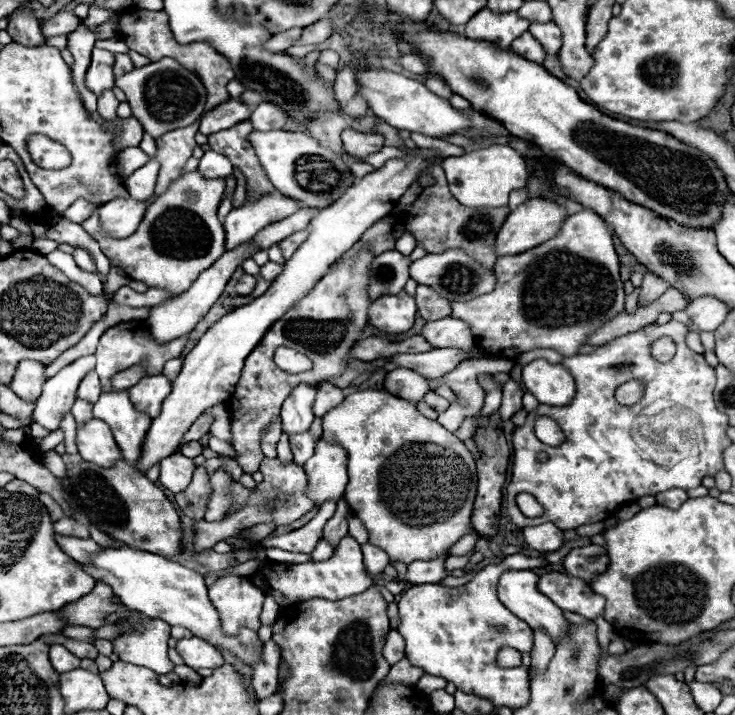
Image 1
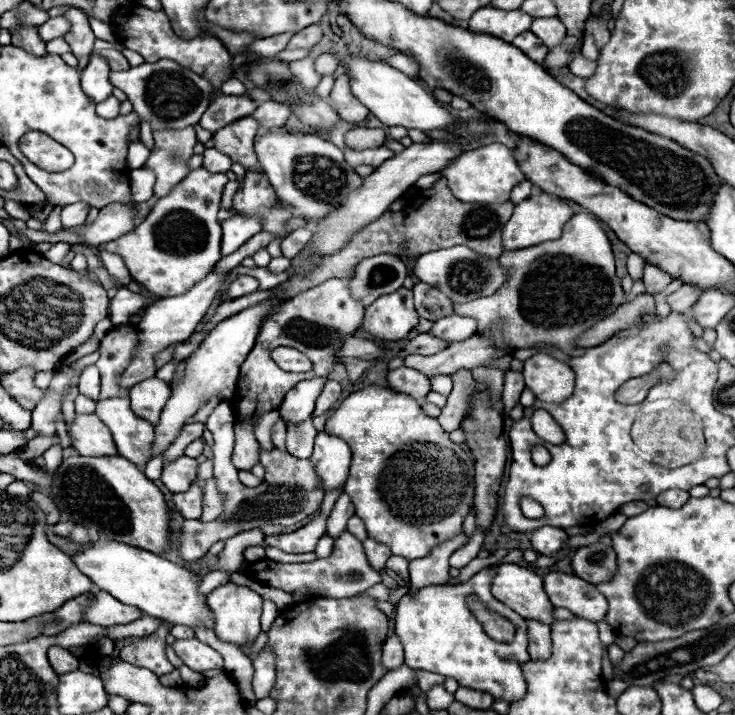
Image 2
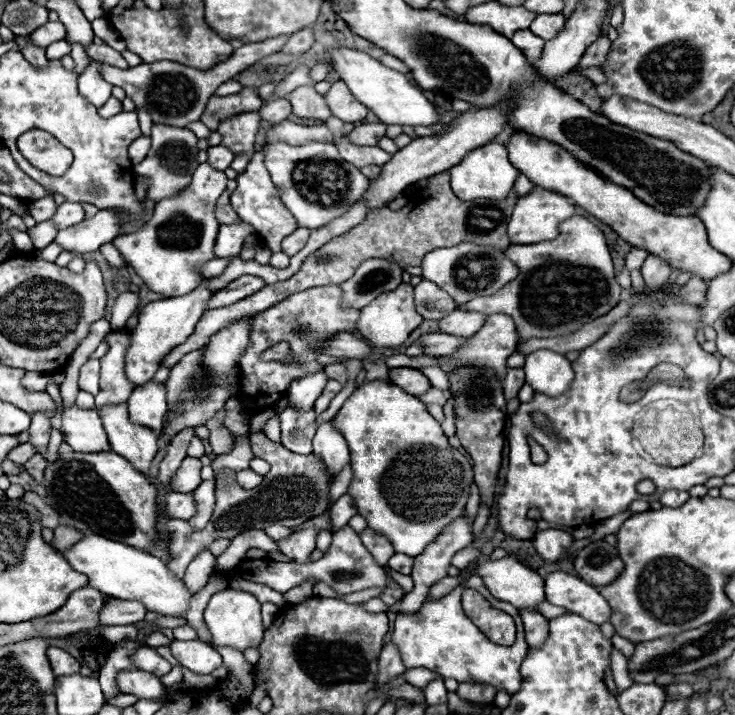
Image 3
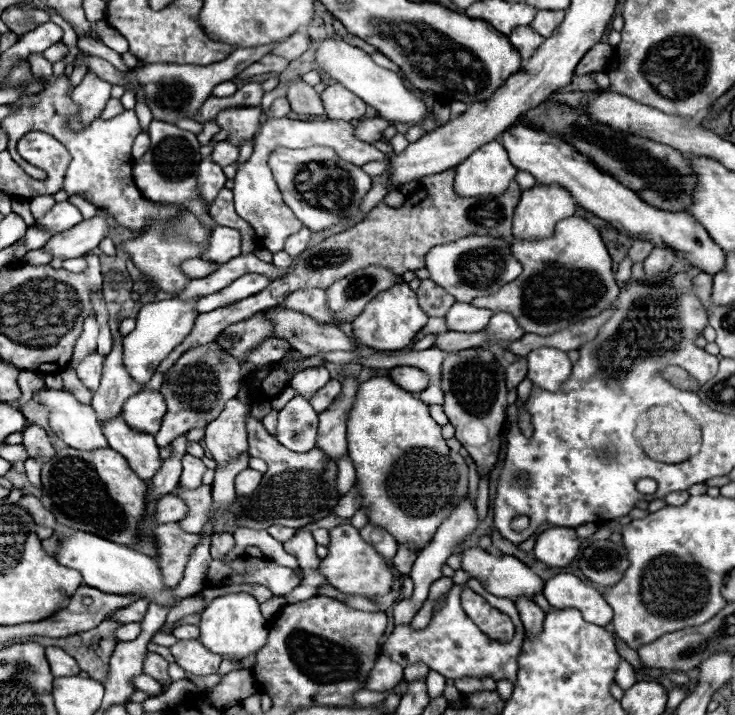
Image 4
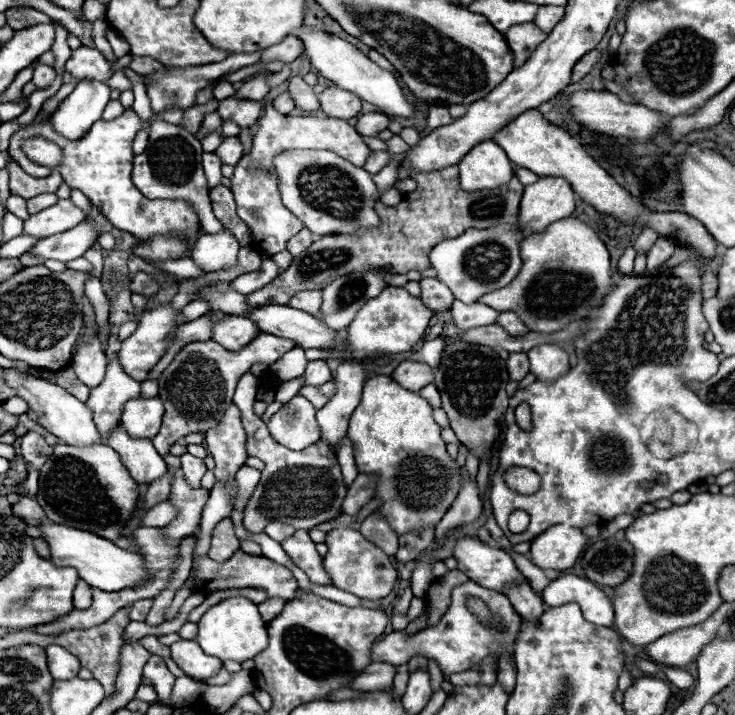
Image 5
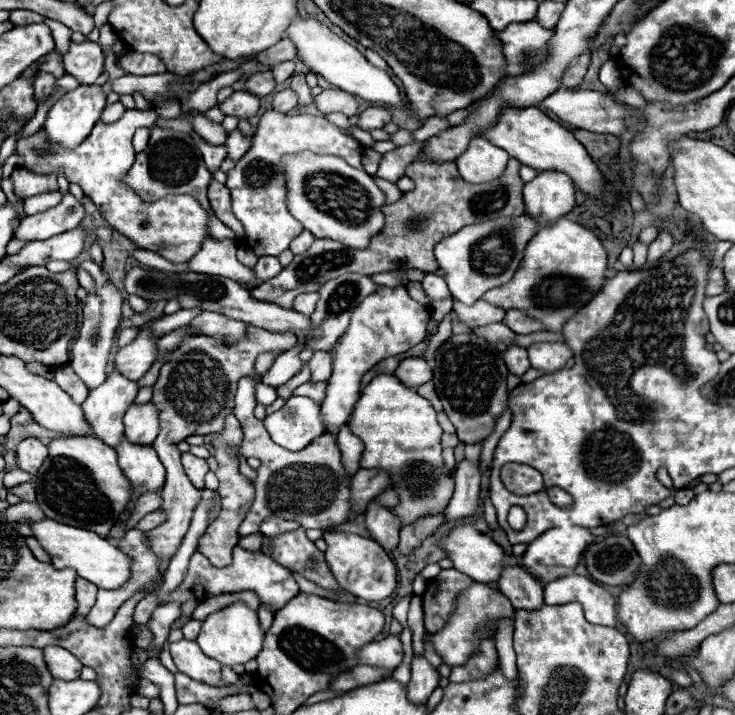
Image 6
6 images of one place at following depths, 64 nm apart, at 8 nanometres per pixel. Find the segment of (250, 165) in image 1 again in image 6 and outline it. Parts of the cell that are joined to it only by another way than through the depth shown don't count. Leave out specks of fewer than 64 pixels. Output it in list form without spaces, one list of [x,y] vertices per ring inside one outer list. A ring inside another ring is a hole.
[[[238,90],[218,106],[226,116],[238,116],[240,120],[248,120],[258,112],[260,98],[256,98],[254,94],[248,94],[246,90]]]

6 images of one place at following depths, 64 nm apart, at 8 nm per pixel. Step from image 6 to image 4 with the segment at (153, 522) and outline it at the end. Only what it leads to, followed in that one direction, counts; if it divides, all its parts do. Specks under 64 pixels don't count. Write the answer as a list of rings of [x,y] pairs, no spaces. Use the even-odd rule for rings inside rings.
[[[168,494],[164,498],[160,498],[156,502],[156,510],[152,514],[152,522],[154,524],[168,524],[168,522],[178,522],[186,516],[186,504],[174,496],[174,494]]]

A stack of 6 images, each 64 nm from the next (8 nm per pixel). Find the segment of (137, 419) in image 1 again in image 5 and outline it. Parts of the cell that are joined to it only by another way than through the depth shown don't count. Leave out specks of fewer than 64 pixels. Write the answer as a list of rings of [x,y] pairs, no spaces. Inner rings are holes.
[[[122,426],[110,434],[108,446],[118,452],[122,464],[128,468],[130,476],[138,484],[150,486],[152,482],[156,482],[156,478],[162,478],[162,474],[166,474],[166,464],[152,446],[152,442],[144,438],[130,438],[128,432],[122,430]]]

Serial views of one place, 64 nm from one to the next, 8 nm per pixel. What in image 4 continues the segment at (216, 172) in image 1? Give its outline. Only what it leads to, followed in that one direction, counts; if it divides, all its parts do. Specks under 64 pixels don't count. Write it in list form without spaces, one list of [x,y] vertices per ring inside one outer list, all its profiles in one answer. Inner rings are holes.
[[[224,140],[224,142],[218,142],[214,152],[212,152],[212,160],[220,166],[228,166],[228,164],[236,164],[238,160],[238,146],[234,146],[232,142]]]

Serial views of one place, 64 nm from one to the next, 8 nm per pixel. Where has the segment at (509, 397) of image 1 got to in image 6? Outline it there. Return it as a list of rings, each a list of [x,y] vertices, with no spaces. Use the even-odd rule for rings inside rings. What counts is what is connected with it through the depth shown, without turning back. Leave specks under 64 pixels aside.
[[[510,346],[504,352],[504,362],[508,370],[516,376],[522,376],[526,370],[530,370],[530,360],[528,360],[528,350],[524,346]]]

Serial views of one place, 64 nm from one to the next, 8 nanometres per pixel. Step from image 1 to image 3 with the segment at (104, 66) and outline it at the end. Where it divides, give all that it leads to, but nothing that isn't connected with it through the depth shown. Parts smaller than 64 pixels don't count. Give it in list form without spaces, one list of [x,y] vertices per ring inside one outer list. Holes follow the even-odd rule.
[[[94,60],[84,70],[84,74],[78,78],[78,92],[80,92],[82,98],[86,98],[96,108],[104,106],[104,102],[110,98],[112,86],[108,82],[104,82],[104,78],[100,76],[98,66],[96,66]]]

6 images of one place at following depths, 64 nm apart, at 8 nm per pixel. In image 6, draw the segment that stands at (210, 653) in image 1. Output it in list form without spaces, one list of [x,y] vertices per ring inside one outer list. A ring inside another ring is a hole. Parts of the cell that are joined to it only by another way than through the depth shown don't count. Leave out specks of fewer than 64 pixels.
[[[194,640],[172,642],[170,654],[174,658],[176,668],[182,674],[190,676],[192,680],[198,680],[198,682],[204,682],[204,684],[216,686],[216,688],[228,688],[230,686],[222,682],[222,666],[216,660],[202,654],[200,646]]]

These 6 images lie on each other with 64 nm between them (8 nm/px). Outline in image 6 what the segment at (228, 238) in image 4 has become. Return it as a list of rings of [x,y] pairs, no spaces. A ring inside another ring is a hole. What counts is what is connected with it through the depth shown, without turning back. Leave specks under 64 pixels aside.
[[[206,238],[202,250],[188,262],[188,266],[194,272],[232,278],[238,284],[246,284],[250,290],[256,288],[254,270],[236,260],[236,246],[232,242],[216,242],[214,238]]]

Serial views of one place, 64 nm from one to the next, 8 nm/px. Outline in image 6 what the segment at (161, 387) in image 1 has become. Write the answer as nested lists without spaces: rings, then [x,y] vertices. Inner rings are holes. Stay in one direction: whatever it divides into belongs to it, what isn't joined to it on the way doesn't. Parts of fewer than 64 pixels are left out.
[[[152,404],[130,406],[124,414],[124,428],[126,428],[126,438],[130,442],[152,446],[158,434],[158,410]]]

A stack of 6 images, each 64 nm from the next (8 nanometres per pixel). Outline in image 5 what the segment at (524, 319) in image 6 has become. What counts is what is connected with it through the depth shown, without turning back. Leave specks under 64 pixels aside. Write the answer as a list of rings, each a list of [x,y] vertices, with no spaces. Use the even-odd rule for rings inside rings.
[[[502,312],[500,318],[496,320],[496,324],[504,326],[504,330],[508,334],[512,334],[512,336],[524,336],[524,334],[530,332],[528,326],[524,322],[520,322],[520,318],[518,318],[516,312]]]

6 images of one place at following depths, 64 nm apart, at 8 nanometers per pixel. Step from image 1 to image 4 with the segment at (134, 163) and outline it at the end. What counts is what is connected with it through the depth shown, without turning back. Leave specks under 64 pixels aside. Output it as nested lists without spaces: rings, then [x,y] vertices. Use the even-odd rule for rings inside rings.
[[[140,132],[140,134],[136,136],[134,146],[132,146],[132,156],[134,156],[134,158],[144,156],[146,150],[148,150],[148,146],[150,146],[150,138],[148,138],[148,134],[146,134],[146,132]]]

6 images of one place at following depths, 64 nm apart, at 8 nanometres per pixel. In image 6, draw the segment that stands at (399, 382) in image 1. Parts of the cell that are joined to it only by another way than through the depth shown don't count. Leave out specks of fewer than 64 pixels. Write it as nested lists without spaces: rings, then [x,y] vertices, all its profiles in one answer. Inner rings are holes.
[[[410,356],[410,358],[406,358],[406,360],[400,362],[400,366],[396,368],[394,376],[402,384],[406,384],[410,388],[416,388],[416,386],[426,384],[428,380],[432,380],[432,368],[430,368],[430,364],[424,358]]]

